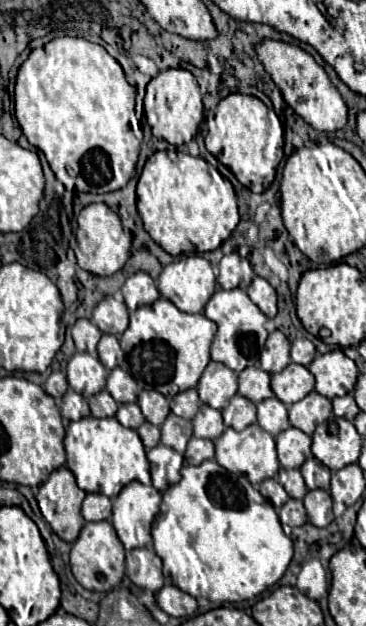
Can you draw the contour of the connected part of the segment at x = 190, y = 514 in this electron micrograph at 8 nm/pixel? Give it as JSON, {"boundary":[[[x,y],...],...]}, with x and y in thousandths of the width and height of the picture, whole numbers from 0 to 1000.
{"boundary":[[[587,733],[555,736],[549,743],[505,743],[495,749],[495,768],[467,775],[445,788],[440,816],[434,816],[434,823],[418,832],[418,871],[423,871],[423,883],[445,896],[445,922],[451,922],[456,935],[484,935],[495,944],[505,944],[505,947],[516,947],[527,954],[566,954],[582,963],[648,963],[648,960],[669,960],[669,957],[691,957],[691,954],[713,950],[724,941],[735,941],[740,935],[751,935],[773,922],[773,915],[790,906],[795,890],[801,890],[801,864],[773,851],[768,832],[762,832],[746,807],[664,759],[626,756]]]}

